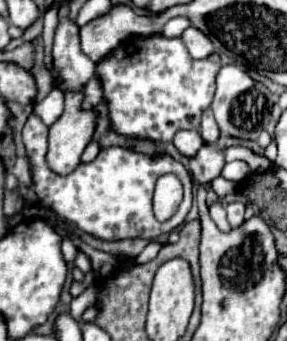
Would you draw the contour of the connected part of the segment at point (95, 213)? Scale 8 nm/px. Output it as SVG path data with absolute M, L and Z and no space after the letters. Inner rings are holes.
M34 115L24 125L24 145L30 159L34 191L38 199L54 209L60 217L74 223L78 229L104 239L104 241L118 241L118 239L156 239L162 233L170 233L176 229L188 215L192 207L192 177L186 167L174 161L168 155L160 155L152 159L142 153L132 153L122 147L102 149L100 155L92 163L80 163L70 175L62 177L48 169L46 165L46 133L48 127ZM174 173L184 185L184 199L178 211L166 221L160 223L152 211L152 195L156 179Z

